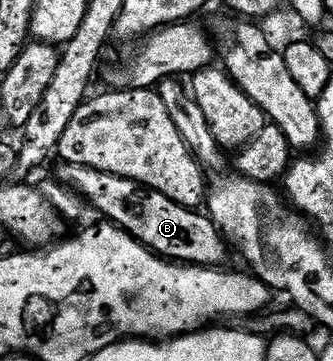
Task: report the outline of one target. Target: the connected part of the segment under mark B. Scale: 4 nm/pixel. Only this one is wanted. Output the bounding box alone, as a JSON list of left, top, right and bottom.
[56,163,228,268]

